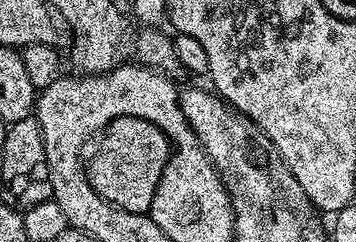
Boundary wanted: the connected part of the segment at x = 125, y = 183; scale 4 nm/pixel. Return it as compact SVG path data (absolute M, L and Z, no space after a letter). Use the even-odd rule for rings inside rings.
M141 117L112 119L102 128L102 135L99 148L85 163L91 187L114 207L138 215L148 214L153 205L153 193L157 193L157 181L161 181L161 173L165 173L165 165L172 153L171 142L157 125L141 121Z

